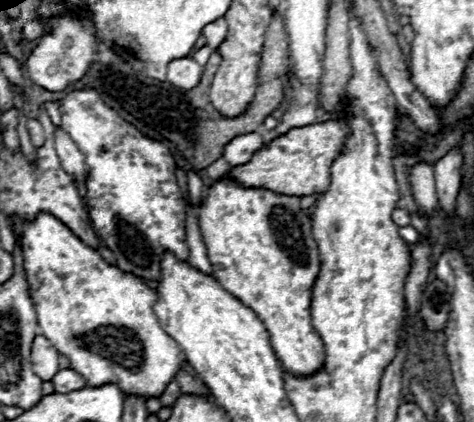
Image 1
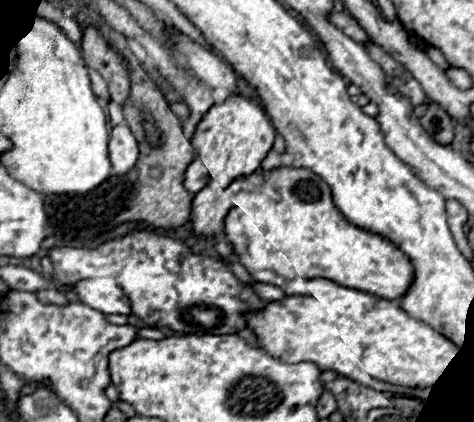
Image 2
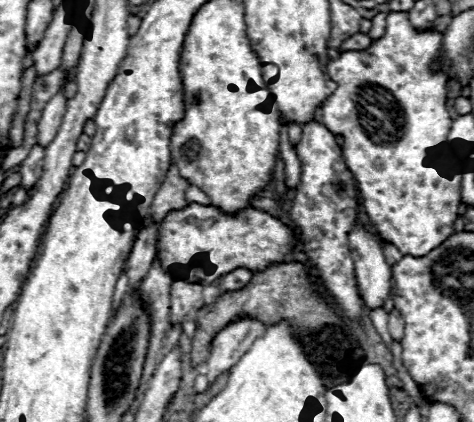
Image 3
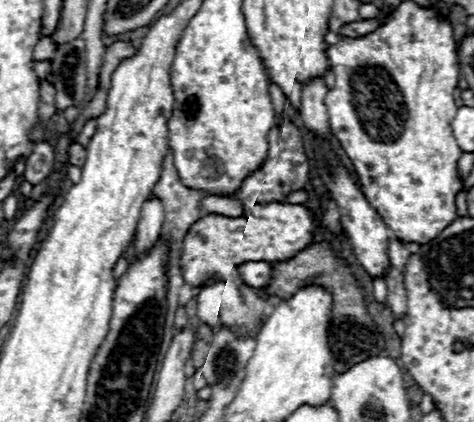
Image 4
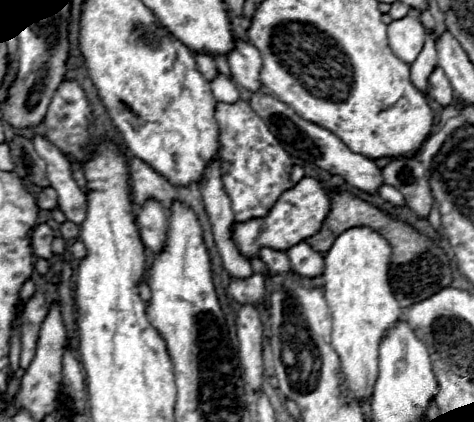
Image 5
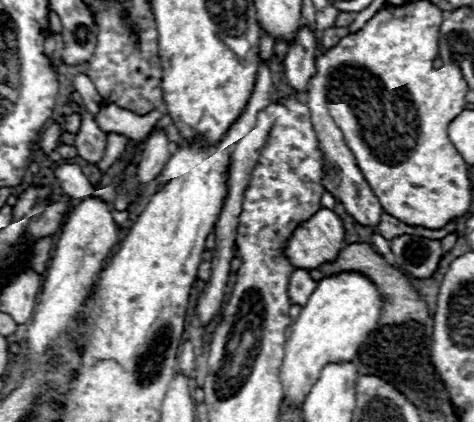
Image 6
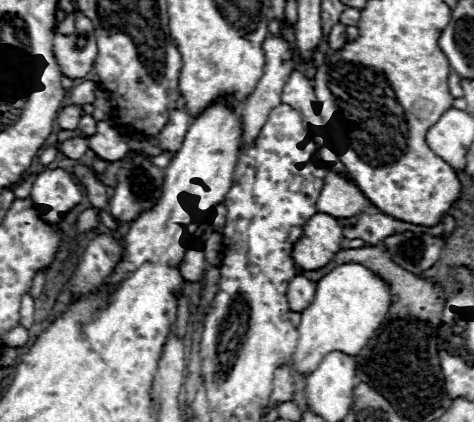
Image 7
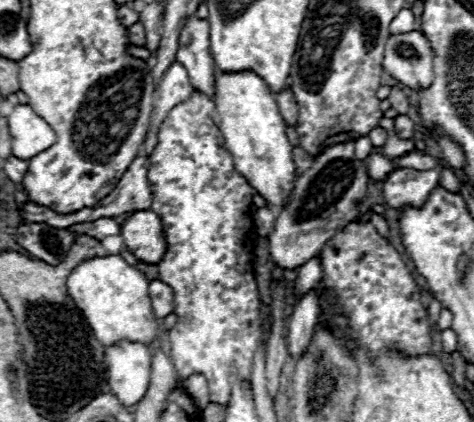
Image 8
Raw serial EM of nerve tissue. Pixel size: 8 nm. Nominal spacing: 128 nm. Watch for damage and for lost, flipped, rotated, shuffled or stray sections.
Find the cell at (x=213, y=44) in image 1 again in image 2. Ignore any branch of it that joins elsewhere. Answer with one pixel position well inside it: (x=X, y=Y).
(x=99, y=87)

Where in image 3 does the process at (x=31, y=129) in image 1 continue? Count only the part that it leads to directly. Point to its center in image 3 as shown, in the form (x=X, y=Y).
(x=396, y=324)

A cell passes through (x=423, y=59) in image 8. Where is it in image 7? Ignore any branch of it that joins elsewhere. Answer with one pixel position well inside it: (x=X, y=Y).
(x=77, y=54)

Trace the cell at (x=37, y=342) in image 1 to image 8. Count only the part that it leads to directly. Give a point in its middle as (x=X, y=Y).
(x=29, y=134)

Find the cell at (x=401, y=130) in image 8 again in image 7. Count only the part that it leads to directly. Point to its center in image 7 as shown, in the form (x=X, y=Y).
(x=74, y=148)

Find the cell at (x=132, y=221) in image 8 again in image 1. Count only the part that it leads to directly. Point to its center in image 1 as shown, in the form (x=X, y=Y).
(x=297, y=163)

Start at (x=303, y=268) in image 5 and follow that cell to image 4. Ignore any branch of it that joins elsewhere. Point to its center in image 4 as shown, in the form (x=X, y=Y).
(x=258, y=274)

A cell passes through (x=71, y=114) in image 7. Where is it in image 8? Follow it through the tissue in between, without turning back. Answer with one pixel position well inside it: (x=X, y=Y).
(x=398, y=100)

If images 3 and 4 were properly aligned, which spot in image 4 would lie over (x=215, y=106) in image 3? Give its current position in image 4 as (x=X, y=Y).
(x=213, y=115)

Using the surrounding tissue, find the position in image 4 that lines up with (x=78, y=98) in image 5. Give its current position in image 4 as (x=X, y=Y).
(x=146, y=47)

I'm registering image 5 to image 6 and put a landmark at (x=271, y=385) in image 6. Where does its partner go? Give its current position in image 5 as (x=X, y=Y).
(x=340, y=356)

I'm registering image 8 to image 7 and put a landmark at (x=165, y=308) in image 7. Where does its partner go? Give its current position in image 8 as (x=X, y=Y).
(x=308, y=308)

